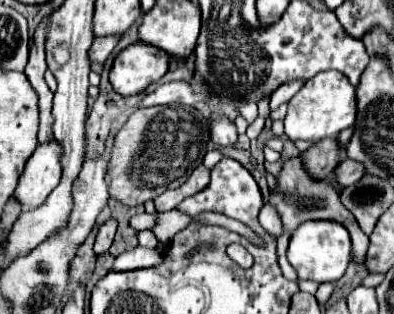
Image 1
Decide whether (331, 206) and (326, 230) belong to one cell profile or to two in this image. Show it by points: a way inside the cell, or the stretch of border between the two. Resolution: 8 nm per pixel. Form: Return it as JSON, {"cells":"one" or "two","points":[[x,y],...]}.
{"cells":"two","points":[[292,232],[295,232],[295,229],[301,223],[314,220],[336,221],[349,232],[352,241],[352,260]]}

